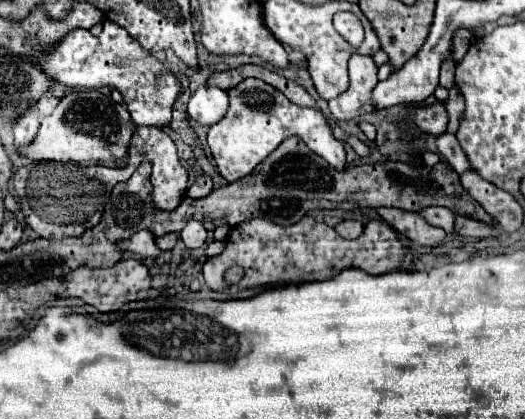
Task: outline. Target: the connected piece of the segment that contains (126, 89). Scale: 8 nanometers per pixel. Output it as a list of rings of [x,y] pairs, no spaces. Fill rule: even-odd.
[[[105,20],[99,36],[91,36],[89,30],[77,28],[67,32],[55,46],[45,50],[35,48],[33,56],[41,72],[65,88],[99,89],[108,85],[117,88],[123,94],[123,102],[133,122],[139,126],[165,126],[171,120],[171,108],[179,92],[177,78],[111,20]]]

